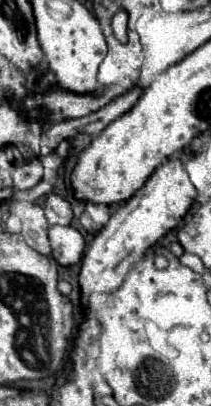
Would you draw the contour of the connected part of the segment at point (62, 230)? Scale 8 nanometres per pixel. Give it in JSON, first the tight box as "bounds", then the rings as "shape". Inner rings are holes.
{"bounds":[49,225,85,265],"shape":[[[53,225],[49,227],[49,241],[51,241],[51,257],[61,265],[77,265],[85,251],[85,239],[75,227]]]}

